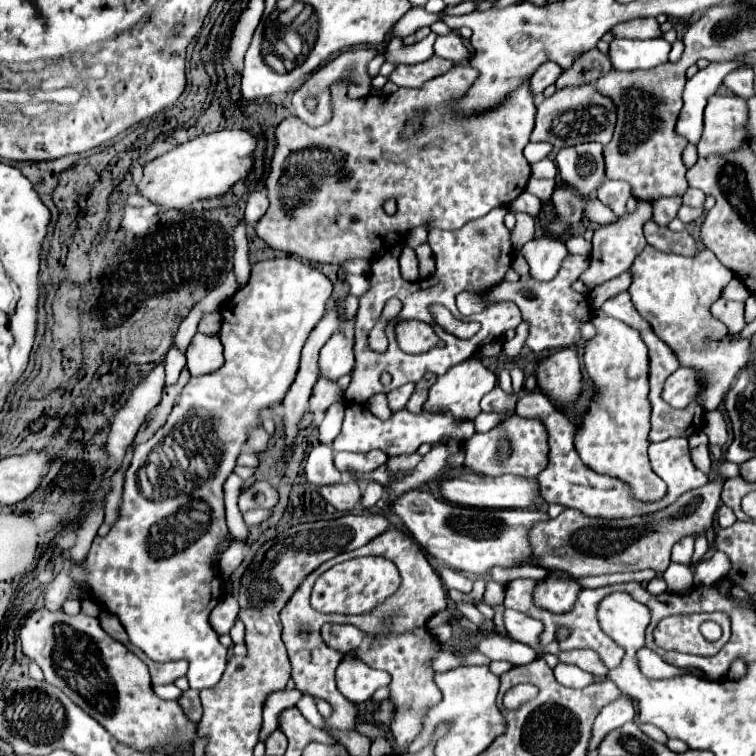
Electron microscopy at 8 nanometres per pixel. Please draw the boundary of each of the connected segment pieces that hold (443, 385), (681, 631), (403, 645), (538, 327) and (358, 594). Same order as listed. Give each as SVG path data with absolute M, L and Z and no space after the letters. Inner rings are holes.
M470 358L452 366L444 376L438 376L434 386L430 388L428 400L424 404L426 410L450 410L458 420L472 420L480 414L480 400L496 386L496 374L492 374L480 360Z
M724 612L712 614L688 614L688 616L668 616L658 622L654 629L654 640L660 648L676 652L688 652L696 656L716 654L730 638L730 618ZM712 620L720 624L722 638L716 642L706 642L700 634L700 624Z
M324 624L320 632L322 632L324 642L330 648L334 648L338 652L356 650L356 658L368 662L368 666L378 668L378 670L386 670L386 672L396 672L396 676L392 676L392 682L390 682L390 698L396 704L396 718L394 718L390 730L394 734L396 748L402 754L410 746L410 742L416 738L416 734L422 730L422 714L426 712L426 708L440 702L440 690L432 680L434 672L430 668L430 658L434 656L438 646L432 642L430 634L424 628L418 628L418 632L414 630L408 634L388 636L388 638L380 640L386 646L378 648L378 646L374 646L372 638L364 636L358 628L354 628L350 624ZM356 632L360 636L356 636Z
M568 254L568 258L564 258L564 266L560 266L560 270L558 270L556 278L552 278L552 282L536 282L536 280L510 282L510 280L502 280L496 286L492 286L484 292L470 292L470 290L460 292L456 296L456 306L458 306L462 316L470 316L470 314L484 310L484 306L488 306L492 302L514 302L520 308L522 318L526 322L530 322L530 336L526 340L528 348L532 348L534 352L566 348L566 346L576 344L580 340L580 326L592 318L586 296L576 294L570 288L586 268L588 268L586 256Z
M382 556L354 558L344 564L336 564L326 570L314 584L312 590L312 606L318 612L338 612L338 614L366 614L376 606L384 604L390 596L396 594L400 586L400 572L394 562Z

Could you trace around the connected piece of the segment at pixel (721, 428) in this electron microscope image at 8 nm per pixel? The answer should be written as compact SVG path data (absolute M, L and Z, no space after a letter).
M718 410L706 412L704 424L702 424L702 432L708 436L710 444L716 444L716 446L724 446L726 440L728 440L726 420L724 420L724 416Z

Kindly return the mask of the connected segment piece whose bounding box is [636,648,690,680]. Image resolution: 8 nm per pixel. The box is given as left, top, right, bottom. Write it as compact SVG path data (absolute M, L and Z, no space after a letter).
M640 648L636 652L636 662L638 662L638 668L644 676L648 678L658 678L658 680L664 680L664 678L676 678L676 676L684 676L684 674L690 674L688 668L678 668L678 666L672 666L672 664L666 664L656 652L648 650L648 648Z

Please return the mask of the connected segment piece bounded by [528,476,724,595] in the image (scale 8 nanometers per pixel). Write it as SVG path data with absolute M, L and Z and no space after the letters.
M718 476L716 480L710 480L702 488L682 494L672 506L652 516L634 516L628 520L610 522L602 518L588 518L578 510L568 508L558 518L538 522L528 532L528 540L532 546L532 566L568 572L570 576L600 576L652 568L658 572L658 576L649 582L647 590L654 595L662 594L667 590L662 574L670 564L672 546L682 536L702 534L708 526L712 526L714 512L718 510L720 504L722 484L724 478Z

